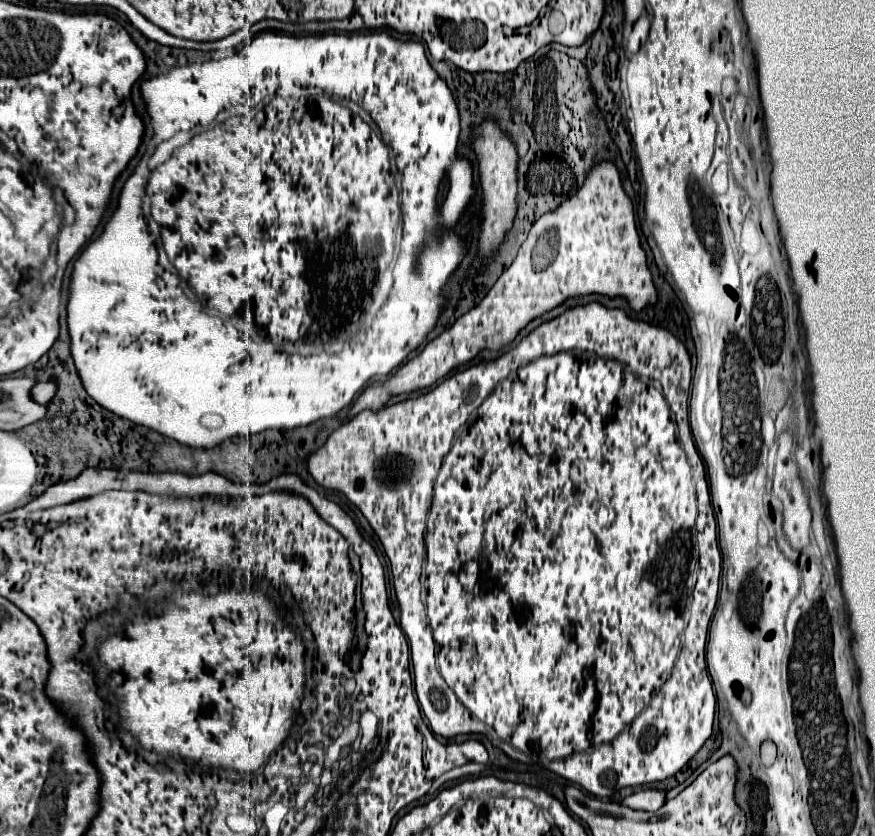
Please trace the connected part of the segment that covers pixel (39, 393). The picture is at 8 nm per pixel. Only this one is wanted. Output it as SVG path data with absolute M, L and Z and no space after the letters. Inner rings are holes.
M52 381L48 383L36 383L32 387L32 399L38 401L38 403L48 403L56 393L56 385Z

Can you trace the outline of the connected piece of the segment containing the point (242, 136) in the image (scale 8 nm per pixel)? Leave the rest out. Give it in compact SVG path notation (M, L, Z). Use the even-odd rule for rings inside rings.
M382 29L382 31L358 31L358 33L348 33L348 35L346 35L346 33L324 33L324 35L302 35L302 37L296 37L296 35L284 35L284 33L276 33L276 31L264 31L264 33L260 33L260 35L258 35L258 37L254 37L254 39L252 39L252 41L250 41L250 43L248 43L248 45L246 45L246 47L243 47L243 48L241 48L241 49L240 49L240 50L238 50L238 51L235 51L235 52L233 52L233 53L231 53L231 51L227 51L227 50L220 50L220 51L217 51L217 52L214 52L214 58L212 58L212 59L208 59L208 60L206 60L206 61L205 61L205 62L203 62L203 63L192 63L192 65L186 65L186 67L174 67L174 69L170 69L170 71L168 71L168 73L164 73L164 75L156 75L156 77L152 77L152 79L146 79L146 81L142 81L142 85L140 85L140 93L142 93L142 99L144 99L144 101L146 101L146 111L148 111L148 119L150 119L150 123L152 123L152 127L153 127L153 130L154 130L154 135L153 135L153 139L154 139L154 140L155 140L155 141L156 141L156 148L155 148L155 150L154 150L154 153L153 153L153 154L152 154L152 156L151 156L151 157L150 157L150 160L149 160L149 162L148 162L148 163L149 163L149 165L148 165L148 166L149 166L149 168L150 168L150 169L152 169L152 171L150 171L150 179L148 179L148 171L132 171L132 175L130 175L130 177L128 177L128 179L126 179L126 181L124 181L124 185L122 185L122 191L120 191L120 197L118 197L118 205L116 205L116 209L114 209L114 213L112 213L112 217L110 217L110 219L108 219L108 223L106 223L106 225L104 225L104 231L102 231L102 235L100 235L100 237L98 237L98 239L96 239L96 241L94 241L94 243L90 243L90 245L88 245L88 247L86 247L86 249L84 249L84 251L82 251L82 255L80 255L80 259L78 259L78 261L76 261L76 263L74 263L74 271L72 271L72 277L70 277L70 287L68 287L68 305L66 305L66 313L68 313L68 315L66 315L66 321L68 321L68 335L70 335L70 355L72 355L72 359L74 359L74 365L76 365L76 371L78 371L78 377L80 377L80 381L82 381L82 385L84 385L84 389L86 389L86 393L88 393L88 395L90 395L90 397L92 397L92 399L94 399L94 401L96 401L96 403L98 403L98 405L100 405L100 407L104 407L104 409L106 409L106 411L110 411L110 413L114 413L114 415L116 415L116 417L120 417L120 419L126 419L126 421L130 421L130 423L134 423L134 425L142 425L142 427L148 427L148 429L152 429L152 431L156 431L156 433L160 433L160 435L166 435L166 437L170 437L170 439L176 439L176 441L178 441L178 443L182 443L182 445L190 445L190 447L200 447L200 449L210 449L210 447L212 447L212 445L220 445L220 441L226 441L226 439L232 439L232 437L238 437L238 435L254 435L254 433L262 433L262 431L266 431L266 429L296 429L296 427L306 427L306 425L310 425L310 423L316 423L316 421L322 421L322 419L330 419L330 417L336 417L336 415L338 415L338 413L340 413L340 411L344 411L344 409L348 409L348 407L350 407L350 405L352 405L352 403L354 403L354 399L356 399L356 397L358 397L358 395L360 395L360 393L362 393L362 389L364 389L364 387L366 387L366 385L368 385L368 383L370 383L370 379L372 379L372 377L388 377L388 375L390 375L390 373L392 373L392 371L394 371L394 369L396 369L396 367L398 367L398 365L402 365L402 361L404 361L404 359L406 359L406 357L408 357L408 355L410 355L410 353L412 353L412 351L416 351L416 349L418 349L418 347L420 347L420 345L422 345L422 343L424 343L424 341L426 341L426 335L428 335L428 333L430 333L430 331L432 331L432 329L434 329L434 327L436 327L436 323L438 323L438 319L440 319L440 315L442 315L442 311L444 311L444 305L446 305L446 301L448 301L448 299L446 299L446 293L444 293L444 287L446 287L446 283L448 283L448 279L450 279L450 277L452 277L452 275L454 275L454 271L456 271L456 269L458 269L458 267L460 267L460 263L462 263L462 261L464 261L464 257L466 257L466 253L468 253L468 247L470 247L470 241L472 241L472 233L470 233L470 231L468 231L468 235L458 235L458 231L456 231L456 227L458 227L458 225L460 225L460 223L462 223L462 221L464 221L464 217L466 217L466 213L468 213L468 211L470 211L470 207L472 207L472 203L474 203L474 197L476 197L476 187L474 187L474 181L472 181L472 161L470 161L470 159L468 159L468 157L462 157L462 155L460 155L460 153L458 153L458 143L460 143L460 113L458 113L458 105L456 105L456 99L454 99L454 95L452 95L452 91L450 91L450 87L448 87L448 85L446 85L446 81L444 81L444 79L442 79L442 77L440 77L440 75L438 75L438 73L436 73L436 71L434 71L434 69L432 69L432 65L430 65L430 61L428 61L428 57L426 57L426 51L424 51L424 45L422 45L422 43L420 43L420 41L414 41L414 39L408 39L408 41L402 41L402 39L396 39L396 37L392 37L392 33L390 33L390 31L386 31L386 29ZM287 84L292 84L292 85L298 85L298 87L318 87L318 93L316 93L316 95L308 95L308 97L300 97L300 99L298 99L298 97L294 97L294 95L290 95L290 97L278 97L278 95L276 95L276 91L279 91L279 89L282 89L282 88L283 88L283 90L284 90L284 89L285 89L285 91L286 91L286 85L287 85ZM342 99L344 99L344 101L356 101L356 103L358 103L358 105L360 105L360 107L364 107L364 109L366 109L366 111L370 111L370 115L372 115L372 119L374 119L374 121L376 121L376 125L378 125L378 129L372 129L372 127L370 127L370 125L368 125L368 123L366 123L366 121L364 121L364 119L362 119L362 117L360 117L360 115L356 115L356 113L352 113L352 111L350 111L350 109L348 109L348 107L346 107L346 105L344 105L344 101L342 101ZM260 101L268 101L268 105L266 105L266 107L264 107L264 109L260 109L260 111L258 111L258 113L256 113L256 112L255 112L255 114L256 114L256 117L254 117L254 119L252 119L252 121L246 121L246 123L242 123L242 127L222 127L222 125L218 125L218 123L219 123L219 122L221 122L221 121L222 121L222 115L220 115L220 114L223 114L223 122L224 122L224 121L226 121L226 120L227 120L227 119L229 119L229 118L230 118L230 117L232 117L232 116L241 116L241 115L248 115L248 113L250 113L250 110L251 110L251 111L253 111L253 110L254 110L254 109L255 109L255 107L256 107L256 105L258 105L258 103L260 103ZM392 151L394 151L394 155L396 155L396 165L398 165L398 169L400 169L400 173L402 173L402 182L401 182L401 195L400 195L400 193L398 193L398 189L396 189L396 185L394 185L394 184L395 184L395 174L396 174L396 170L394 170L394 169L393 169L393 168L392 168L392 167L394 167L394 166L393 166L393 163L392 163L392 162L391 162L391 155L393 155L393 152L392 152ZM144 181L148 181L148 184L147 184L147 187L146 187L146 194L147 194L147 195L148 195L148 196L147 196L147 195L145 195L145 196L144 196L144 197L143 197L143 199L142 199L142 204L141 204L141 208L142 208L142 210L143 210L143 212L144 212L144 215L145 215L145 216L146 216L146 217L147 217L147 218L148 218L148 221L149 221L149 227L150 227L150 229L151 229L151 230L152 230L152 233L153 233L153 234L155 234L155 236L156 236L156 237L158 237L158 236L159 236L159 234L160 234L160 237L162 237L162 244L161 244L161 240L160 240L160 239L157 239L157 240L156 240L156 244L157 244L157 246L158 246L158 250L159 250L159 251L156 251L156 245L154 245L154 237L152 237L152 233L150 233L150 229L148 229L148 225L146 225L146 219L144 219L144 217L142 217L142 211L140 211L140 197L142 197L142 193L144 193ZM398 229L401 229L401 231L402 231L402 229L404 229L404 231L402 231L402 237L401 237L401 238L400 238L400 243L398 243L398 244L396 244L396 241L395 241L395 252L394 252L394 237L396 237L396 234L397 234L397 232L398 232ZM158 263L159 263L159 264L160 264L160 265L161 265L161 266L162 266L162 267L163 267L163 268L164 268L164 269L165 269L165 270L169 270L169 271L171 271L171 270L173 270L173 267L172 267L172 265L184 265L184 273L190 273L190 275L182 275L182 277L184 277L184 281L188 281L188 285L190 285L190 289L192 289L192 291L194 291L194 295L196 295L196 297L198 297L198 303L194 303L194 301L190 301L190 299L188 299L188 297L186 297L186 295L184 295L184 291L182 291L182 289L180 289L180 281L178 281L178 277L176 277L176 275L172 275L172 273L168 273L168 271L164 271L164 269L162 269L162 267L160 267L160 265L158 265ZM202 305L204 305L204 307L210 307L210 311L224 311L224 313L214 313L214 315L206 315L206 313L202 313ZM326 343L342 343L342 349L338 349L338 351L336 351L336 349L334 349L334 351L330 351L330 349L328 349L328 345L326 345Z

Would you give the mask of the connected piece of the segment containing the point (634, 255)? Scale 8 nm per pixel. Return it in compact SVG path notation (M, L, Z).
M608 161L596 165L588 173L576 195L534 223L514 263L498 277L476 307L430 341L420 355L402 365L386 383L368 387L352 405L350 417L364 409L382 409L390 395L410 393L432 385L454 367L474 359L478 351L486 347L498 351L534 317L560 305L566 297L588 293L602 293L608 297L622 295L636 311L656 301L652 275L646 267L646 253L634 223L632 201L622 189L616 165Z

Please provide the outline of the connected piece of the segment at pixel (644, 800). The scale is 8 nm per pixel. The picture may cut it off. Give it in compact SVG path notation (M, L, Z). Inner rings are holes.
M644 789L644 791L638 791L638 793L630 795L630 797L626 797L622 803L632 807L632 809L656 811L656 809L660 809L664 805L664 793L654 791L654 789Z

